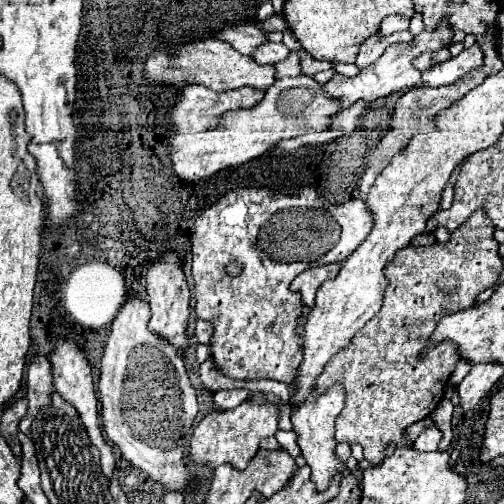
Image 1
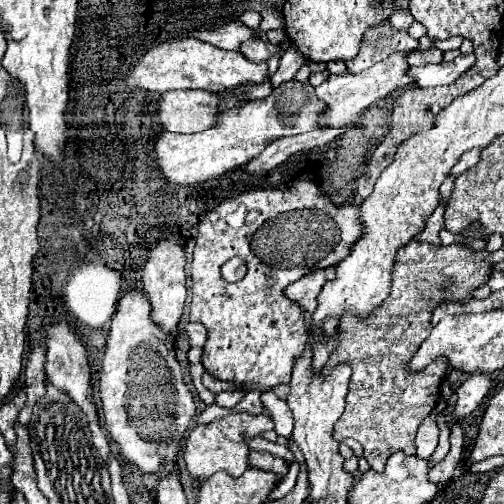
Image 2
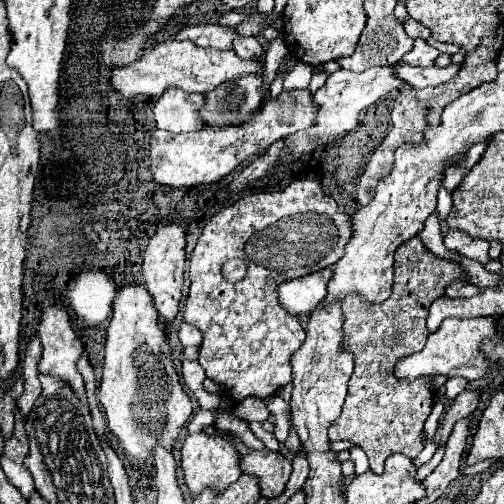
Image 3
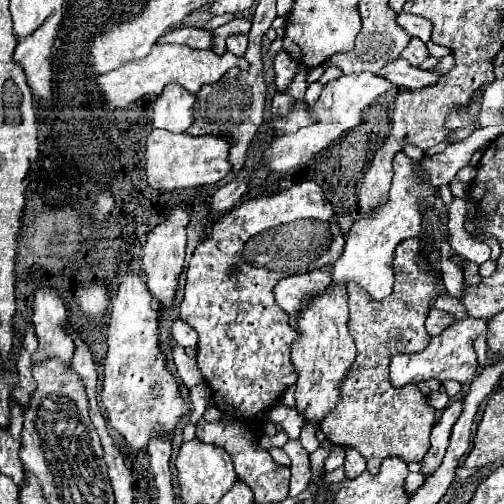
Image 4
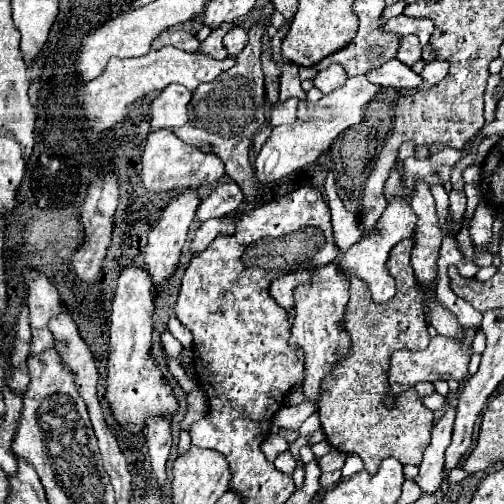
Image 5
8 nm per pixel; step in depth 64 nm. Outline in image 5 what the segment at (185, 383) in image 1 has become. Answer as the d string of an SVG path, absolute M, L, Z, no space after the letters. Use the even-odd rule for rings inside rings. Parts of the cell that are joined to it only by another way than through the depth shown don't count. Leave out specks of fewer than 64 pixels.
M136 264L124 266L118 276L118 286L110 312L110 358L108 358L108 402L118 424L138 434L144 430L148 416L172 416L178 410L178 400L172 396L172 388L162 380L150 356L152 340L152 314L154 292L150 276Z

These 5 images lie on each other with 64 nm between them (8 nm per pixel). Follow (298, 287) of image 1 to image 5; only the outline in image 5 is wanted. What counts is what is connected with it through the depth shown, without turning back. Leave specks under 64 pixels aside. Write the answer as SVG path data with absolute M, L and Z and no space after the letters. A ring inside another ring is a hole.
M296 270L296 272L290 272L290 274L284 274L280 278L276 278L270 286L268 286L268 292L270 296L286 310L290 310L294 306L294 288L300 286L300 284L308 284L310 280L310 272L306 270Z

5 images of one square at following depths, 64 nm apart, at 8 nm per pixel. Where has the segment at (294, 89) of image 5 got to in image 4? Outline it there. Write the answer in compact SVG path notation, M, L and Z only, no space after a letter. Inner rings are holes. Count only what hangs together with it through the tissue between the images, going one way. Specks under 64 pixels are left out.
M280 50L274 56L274 72L276 72L276 90L278 92L286 92L292 78L296 76L298 70L298 62L292 60L284 50Z

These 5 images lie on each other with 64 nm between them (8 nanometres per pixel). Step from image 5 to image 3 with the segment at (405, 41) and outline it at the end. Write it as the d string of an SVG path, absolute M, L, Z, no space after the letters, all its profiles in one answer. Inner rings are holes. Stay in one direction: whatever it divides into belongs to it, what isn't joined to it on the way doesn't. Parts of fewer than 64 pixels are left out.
M414 40L414 50L404 54L404 62L412 64L412 66L430 66L434 62L434 58L438 56L438 50L428 46L424 40Z

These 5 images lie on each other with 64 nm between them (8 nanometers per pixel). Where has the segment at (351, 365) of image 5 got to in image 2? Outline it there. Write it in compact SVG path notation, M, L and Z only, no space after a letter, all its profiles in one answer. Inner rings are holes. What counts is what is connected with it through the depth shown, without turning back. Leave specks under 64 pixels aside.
M408 242L396 254L392 270L392 292L372 312L360 320L360 316L344 316L344 340L340 340L336 352L332 352L324 372L330 372L336 362L352 364L350 392L346 396L346 410L334 426L334 438L354 438L364 448L364 458L376 472L384 470L390 454L402 450L404 454L416 454L414 438L422 420L434 410L440 384L448 372L446 362L438 360L422 372L408 372L406 364L416 354L420 344L430 334L432 308L442 300L468 302L472 290L484 286L492 266L488 252L472 252L464 244L430 246L422 242Z

